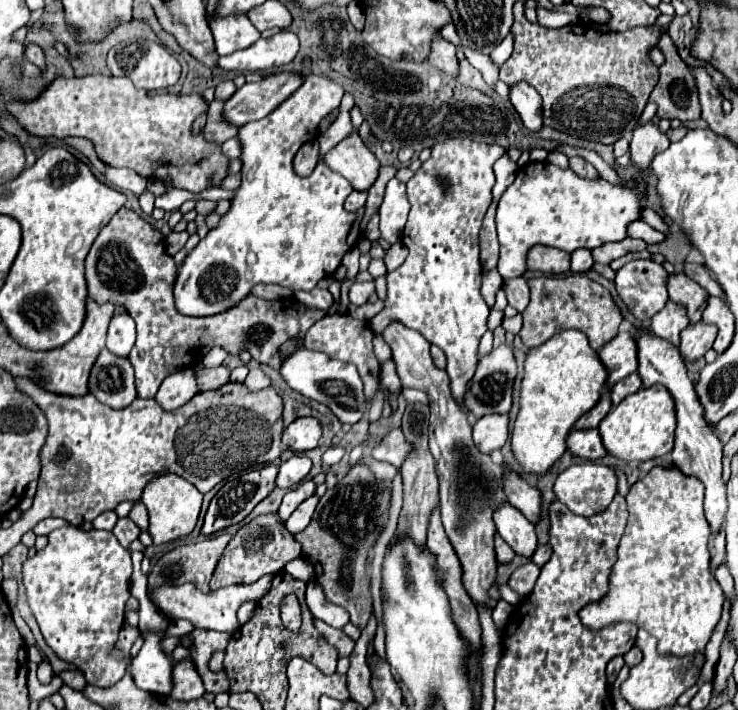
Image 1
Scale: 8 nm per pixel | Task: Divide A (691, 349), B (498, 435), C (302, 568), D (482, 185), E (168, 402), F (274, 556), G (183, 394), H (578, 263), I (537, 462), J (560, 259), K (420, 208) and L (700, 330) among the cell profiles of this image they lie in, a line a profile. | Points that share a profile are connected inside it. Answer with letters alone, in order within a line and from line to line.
A L
B
C
D K
E G
F
H
I
J

